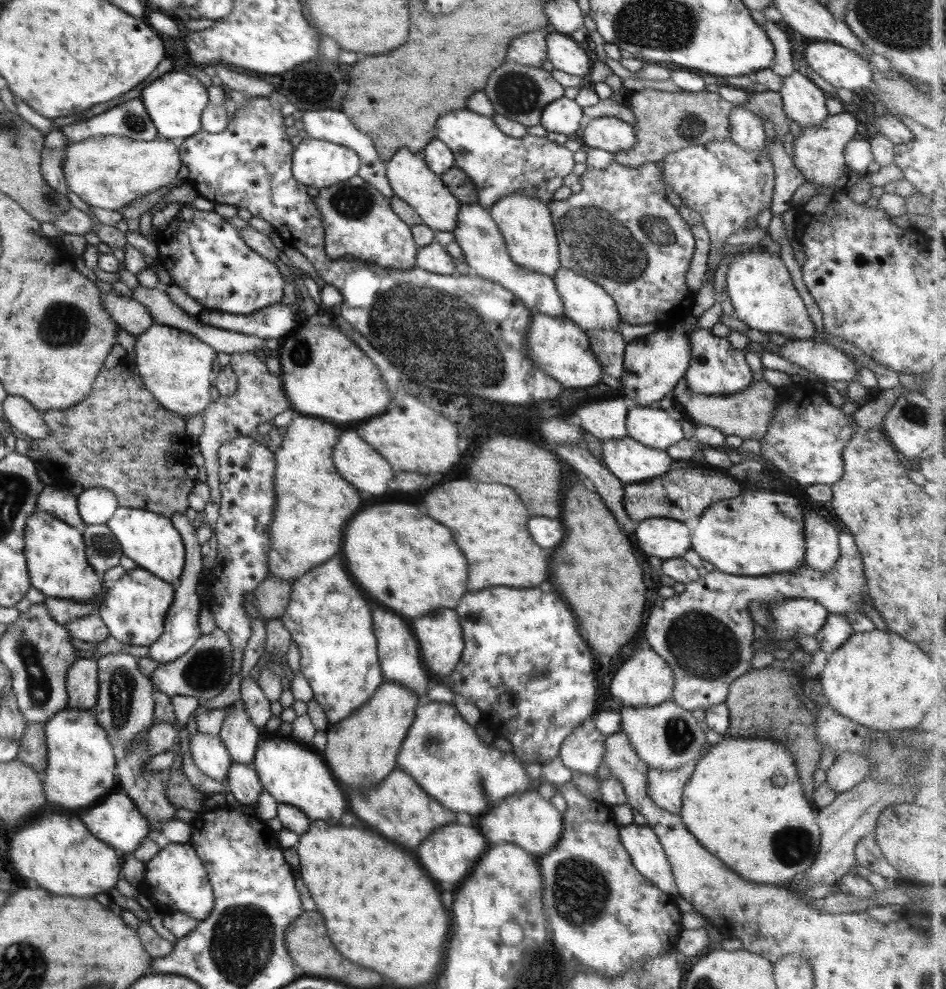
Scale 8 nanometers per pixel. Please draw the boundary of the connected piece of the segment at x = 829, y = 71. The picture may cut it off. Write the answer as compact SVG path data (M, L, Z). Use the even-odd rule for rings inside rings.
M819 41L805 49L805 63L835 88L870 88L873 77L868 62L833 42Z

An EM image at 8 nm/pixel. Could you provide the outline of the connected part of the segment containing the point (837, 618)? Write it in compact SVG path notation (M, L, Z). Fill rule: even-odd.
M829 613L825 617L823 626L814 634L814 637L819 643L819 650L829 656L853 633L850 622L847 622L843 615Z

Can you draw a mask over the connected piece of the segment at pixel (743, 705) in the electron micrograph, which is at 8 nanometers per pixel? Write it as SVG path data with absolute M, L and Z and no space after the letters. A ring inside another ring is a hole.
M771 665L760 669L749 669L732 680L724 698L729 715L727 736L740 739L758 737L783 745L791 754L797 769L803 796L811 801L814 790L811 775L815 772L820 759L820 742L816 737L816 720L813 714L793 691L793 680L797 673L796 670L785 671L779 666Z

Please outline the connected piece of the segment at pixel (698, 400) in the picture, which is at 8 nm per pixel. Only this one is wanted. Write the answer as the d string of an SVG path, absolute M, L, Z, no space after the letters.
M761 379L756 383L749 383L741 392L730 395L707 396L691 393L682 407L693 425L711 426L724 436L735 435L741 440L759 440L765 434L777 406L779 397L776 389Z

